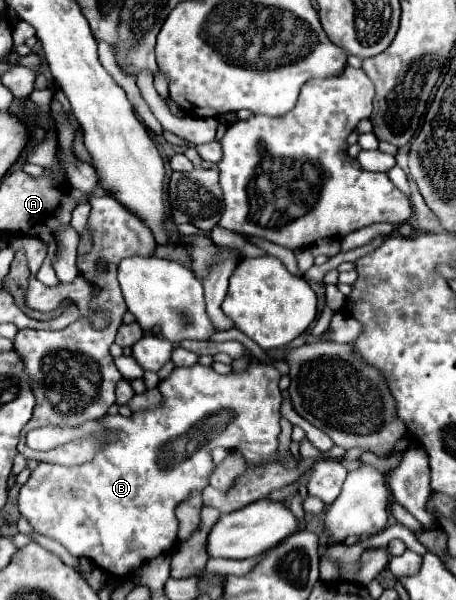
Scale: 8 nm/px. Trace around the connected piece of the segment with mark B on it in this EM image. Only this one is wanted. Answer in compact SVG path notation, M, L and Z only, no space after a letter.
M261 361L249 363L249 367L243 373L229 373L229 375L219 375L211 367L203 367L199 363L195 363L193 367L175 367L173 373L159 383L159 391L163 395L161 407L147 409L147 411L137 411L131 417L107 415L107 417L103 417L99 421L85 423L83 427L77 427L77 429L59 429L59 427L53 427L53 433L71 433L69 435L71 441L75 441L75 439L87 439L87 437L91 437L91 433L99 433L99 429L111 429L111 431L115 431L115 439L111 443L105 443L95 453L95 457L89 463L77 465L77 467L63 467L63 465L53 465L53 463L39 463L37 469L31 473L29 481L21 487L21 493L19 493L19 511L21 511L21 515L25 515L29 519L29 523L33 525L33 529L37 533L59 541L75 557L87 557L87 559L91 559L105 573L109 573L113 577L125 577L129 573L135 573L145 561L149 561L153 557L159 557L163 553L169 553L177 545L175 541L177 541L179 521L175 519L175 509L185 499L189 499L191 491L203 491L207 487L209 475L215 469L215 463L211 459L211 451L215 447L223 447L227 451L235 451L237 449L245 457L247 465L255 465L255 467L265 465L265 463L279 463L281 461L281 455L279 455L279 433L281 433L281 429L279 429L279 419L281 419L279 407L281 407L283 397L281 397L281 391L277 387L279 379L281 379L281 373L271 363L261 363Z

